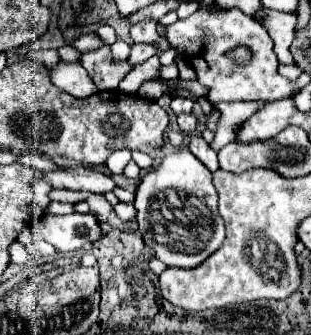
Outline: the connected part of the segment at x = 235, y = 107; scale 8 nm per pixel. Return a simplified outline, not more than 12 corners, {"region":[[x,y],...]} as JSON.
{"region":[[265,101],[215,103],[219,127],[211,147],[237,139],[239,125]]}

